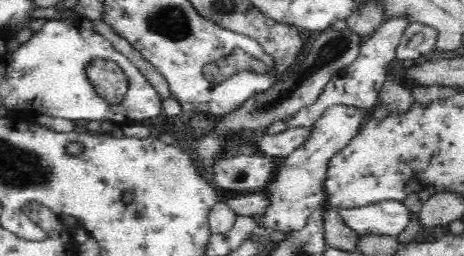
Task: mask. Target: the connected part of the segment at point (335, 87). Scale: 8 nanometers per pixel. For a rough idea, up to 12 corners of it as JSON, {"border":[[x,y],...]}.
{"border":[[390,17],[318,100],[266,129],[312,127],[334,104],[372,111],[410,19]]}

